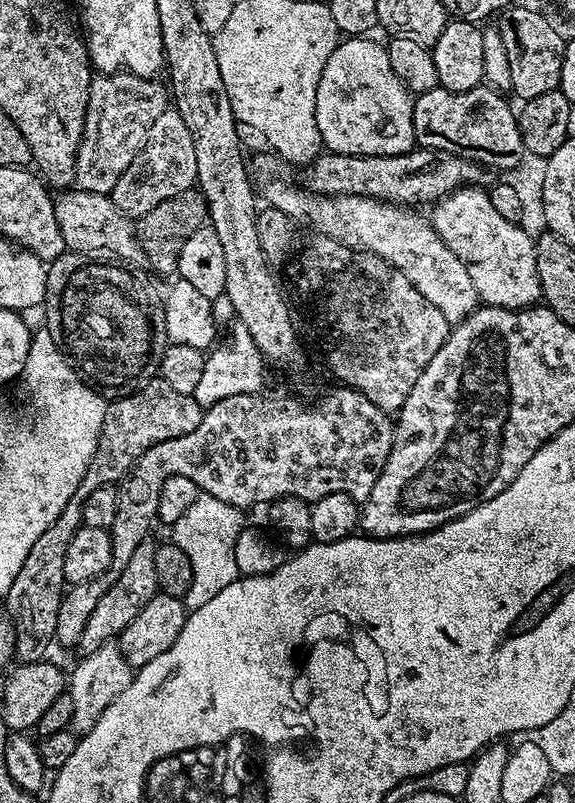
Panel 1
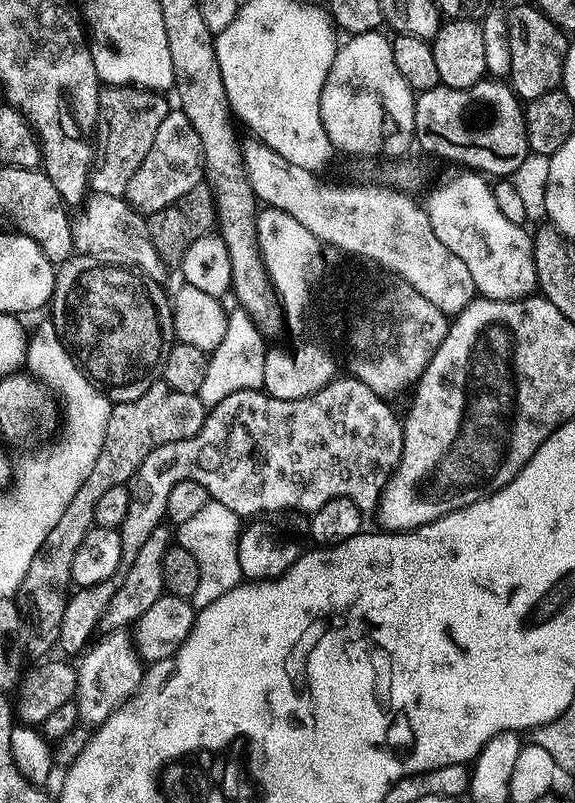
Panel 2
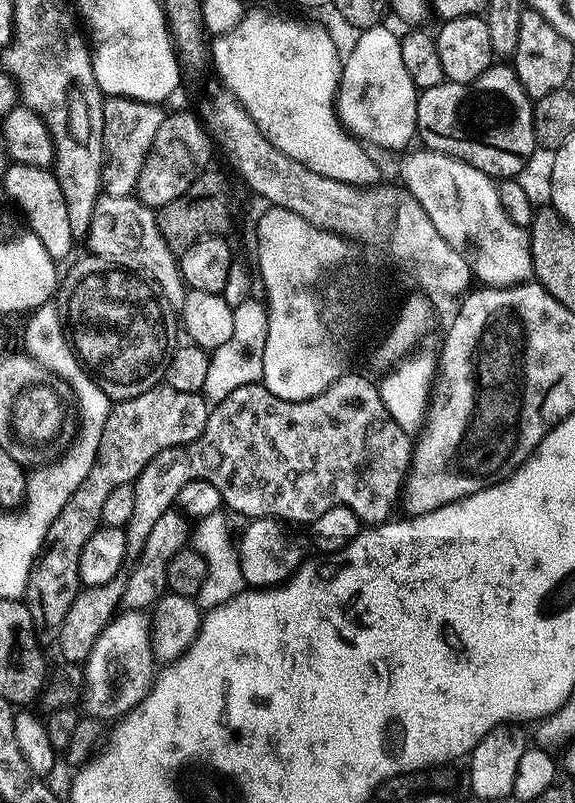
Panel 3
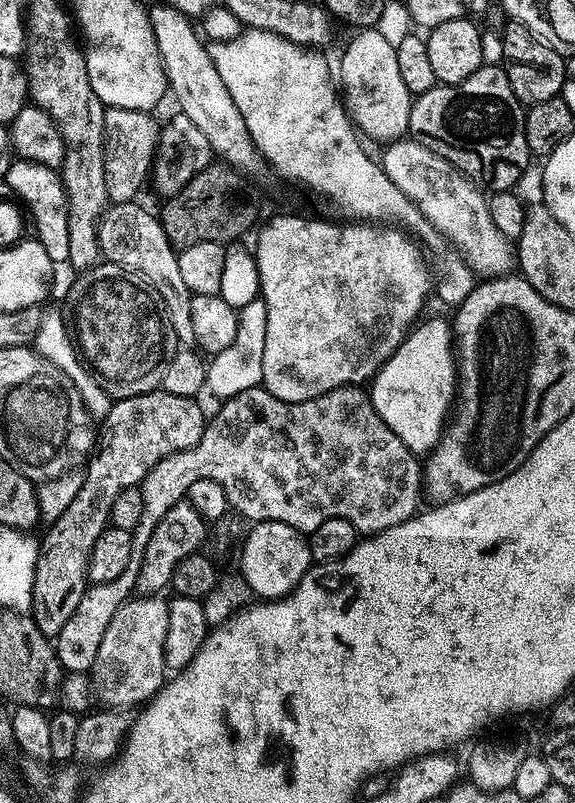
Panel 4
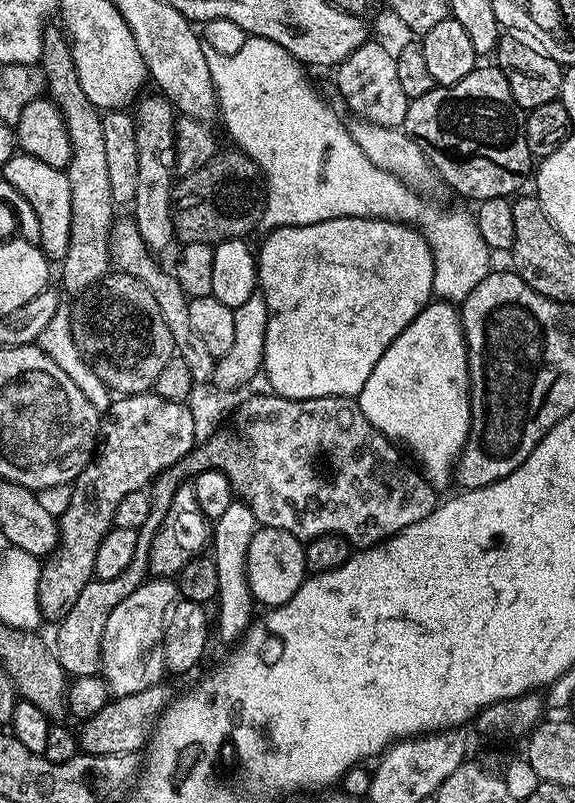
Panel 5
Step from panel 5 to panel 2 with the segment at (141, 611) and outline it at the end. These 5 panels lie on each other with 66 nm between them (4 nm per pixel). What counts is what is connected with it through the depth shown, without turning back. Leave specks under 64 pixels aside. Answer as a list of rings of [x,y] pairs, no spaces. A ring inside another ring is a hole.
[[[105,631],[105,636],[101,635],[83,653],[84,661],[78,664],[74,699],[80,711],[81,721],[85,725],[99,726],[106,718],[110,718],[114,710],[118,710],[140,689],[140,683],[144,680],[145,661],[137,649],[135,639],[129,633],[127,636],[125,632],[127,631]]]

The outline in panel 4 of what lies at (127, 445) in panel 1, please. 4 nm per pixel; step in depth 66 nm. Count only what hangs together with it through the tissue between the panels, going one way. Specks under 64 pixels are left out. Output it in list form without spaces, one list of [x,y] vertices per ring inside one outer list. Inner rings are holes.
[[[157,390],[131,396],[125,400],[116,400],[112,409],[103,416],[101,424],[104,425],[99,425],[98,428],[98,443],[86,464],[88,473],[86,471],[83,473],[74,502],[70,502],[70,506],[62,510],[57,520],[47,525],[48,533],[45,534],[44,541],[41,539],[38,544],[30,615],[44,636],[49,638],[57,636],[62,626],[66,626],[70,614],[74,614],[74,610],[78,608],[78,602],[82,600],[88,580],[90,550],[94,550],[94,542],[98,542],[98,534],[102,534],[105,528],[109,527],[116,488],[120,488],[120,484],[136,487],[132,480],[136,481],[136,476],[140,476],[144,468],[150,468],[148,464],[154,467],[152,460],[158,462],[170,454],[195,446],[200,435],[204,433],[206,423],[206,415],[204,416],[203,410],[200,409],[200,402],[199,399],[190,396],[179,396]]]

